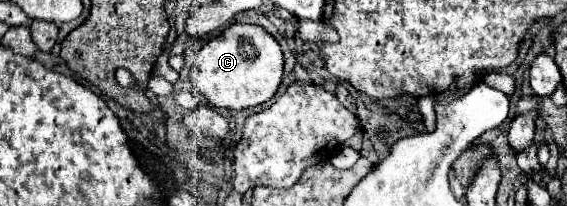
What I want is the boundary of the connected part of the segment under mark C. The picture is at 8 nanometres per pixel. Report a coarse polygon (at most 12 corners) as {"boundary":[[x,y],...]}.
{"boundary":[[255,24],[209,38],[191,82],[213,106],[267,102],[283,78],[277,40]]}

